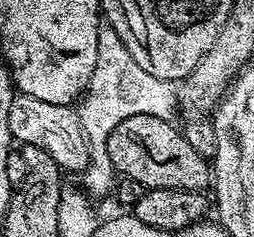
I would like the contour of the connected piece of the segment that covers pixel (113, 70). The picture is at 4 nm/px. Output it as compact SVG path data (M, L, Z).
M107 25L97 29L97 52L95 53L95 70L91 72L91 81L85 87L85 94L76 108L79 121L83 125L83 133L89 142L89 163L85 166L83 178L84 190L90 196L110 194L115 183L115 172L111 165L111 157L107 157L107 137L119 125L119 121L127 121L127 117L150 115L160 119L172 120L173 110L179 107L179 91L168 79L151 77L147 69L142 69L139 61L127 53L127 45Z

